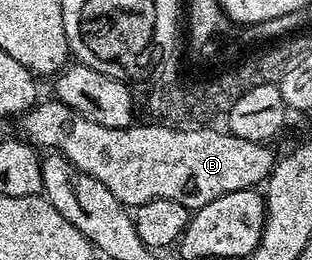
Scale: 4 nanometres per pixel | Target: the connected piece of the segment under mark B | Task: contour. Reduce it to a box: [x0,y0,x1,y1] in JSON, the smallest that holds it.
[20,101,276,209]

